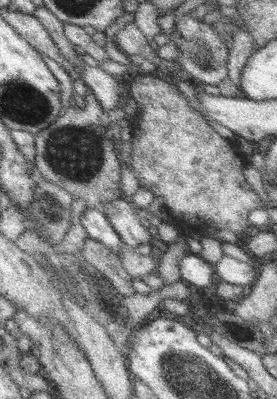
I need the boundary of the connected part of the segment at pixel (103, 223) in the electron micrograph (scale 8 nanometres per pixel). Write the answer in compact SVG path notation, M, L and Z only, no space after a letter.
M85 209L80 217L80 226L85 230L87 237L104 245L120 260L119 251L123 243L99 209Z

